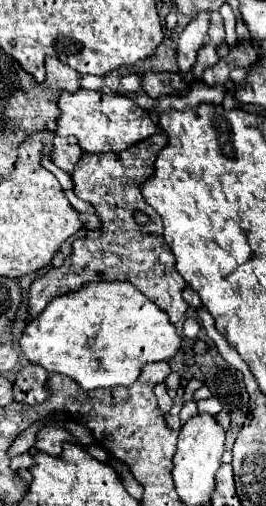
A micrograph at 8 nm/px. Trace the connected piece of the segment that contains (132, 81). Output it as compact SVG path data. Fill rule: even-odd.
M127 75L127 77L121 79L121 85L123 85L125 91L135 93L135 91L141 89L141 85L143 85L143 77L141 77L141 75Z

